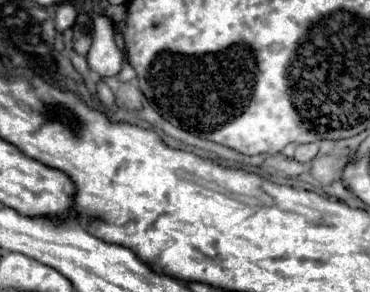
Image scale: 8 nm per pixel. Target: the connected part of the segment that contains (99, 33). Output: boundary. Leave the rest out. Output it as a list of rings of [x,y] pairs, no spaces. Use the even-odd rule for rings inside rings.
[[[108,16],[94,18],[94,40],[92,40],[92,48],[86,60],[88,60],[90,70],[100,74],[100,78],[116,76],[120,72],[122,58],[114,42],[114,28]]]

